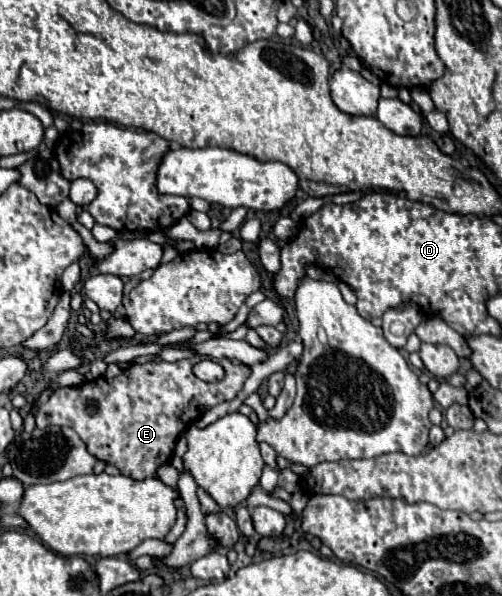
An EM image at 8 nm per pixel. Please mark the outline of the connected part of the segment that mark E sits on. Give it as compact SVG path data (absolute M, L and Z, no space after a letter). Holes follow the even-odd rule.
M191 357L175 363L131 363L113 379L99 377L77 387L57 389L37 411L37 429L51 425L71 427L95 459L115 465L121 475L137 481L157 477L157 469L171 461L177 439L193 425L193 421L217 403L235 399L251 373L247 365L235 365L229 359L217 359L217 363L223 365L225 377L215 385L193 375L195 357ZM87 401L97 403L93 413L87 411Z

